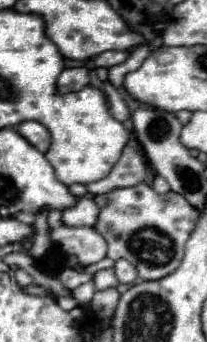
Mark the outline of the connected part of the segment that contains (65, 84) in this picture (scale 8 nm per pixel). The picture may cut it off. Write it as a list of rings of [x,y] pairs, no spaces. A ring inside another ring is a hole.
[[[72,67],[64,69],[58,77],[58,91],[60,93],[70,93],[70,91],[80,91],[90,83],[90,71],[88,67]]]

